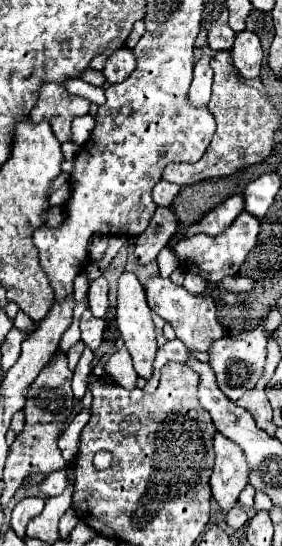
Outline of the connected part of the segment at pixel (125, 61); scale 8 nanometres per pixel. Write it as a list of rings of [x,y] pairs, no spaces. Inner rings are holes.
[[[120,48],[106,58],[102,74],[106,76],[106,80],[110,84],[116,84],[116,82],[126,80],[134,72],[134,68],[136,68],[136,58],[134,58],[132,50]]]

